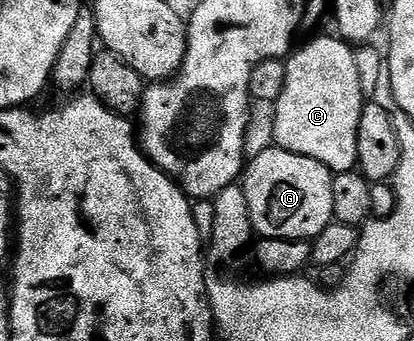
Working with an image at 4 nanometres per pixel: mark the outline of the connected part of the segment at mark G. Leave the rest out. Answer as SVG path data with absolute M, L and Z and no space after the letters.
M279 147L271 148L262 150L253 161L251 158L242 174L242 188L253 230L264 239L314 239L334 221L334 174L318 163L318 159L303 157Z

